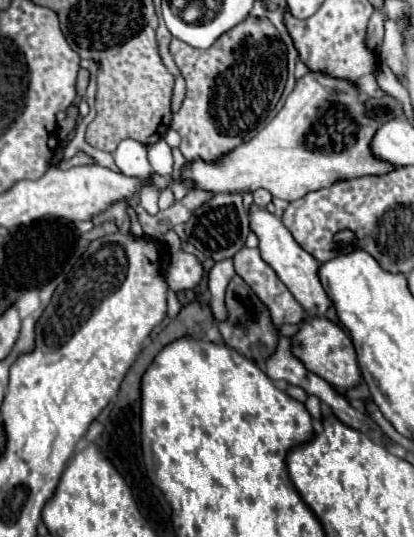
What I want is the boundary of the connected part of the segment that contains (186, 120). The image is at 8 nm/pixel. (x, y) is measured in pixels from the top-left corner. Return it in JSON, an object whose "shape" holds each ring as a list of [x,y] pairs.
{"shape":[[[248,17],[224,35],[220,35],[212,47],[208,49],[196,49],[188,43],[174,39],[170,43],[170,51],[174,55],[176,65],[180,67],[182,77],[186,79],[186,99],[178,113],[172,117],[172,129],[178,131],[182,137],[180,151],[186,157],[188,163],[192,161],[206,161],[216,163],[224,155],[228,155],[232,149],[242,145],[260,123],[268,117],[270,111],[274,111],[286,83],[286,47],[276,31],[276,27],[264,17]]]}

